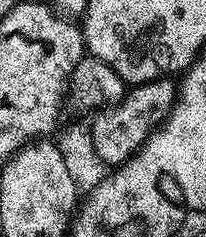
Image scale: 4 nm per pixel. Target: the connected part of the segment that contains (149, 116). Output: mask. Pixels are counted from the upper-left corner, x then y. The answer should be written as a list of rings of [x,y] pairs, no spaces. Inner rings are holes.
[[[175,79],[151,80],[145,84],[133,84],[117,104],[109,104],[91,117],[90,129],[94,150],[109,169],[120,167],[143,146],[148,137],[164,123],[176,104],[178,84]]]

